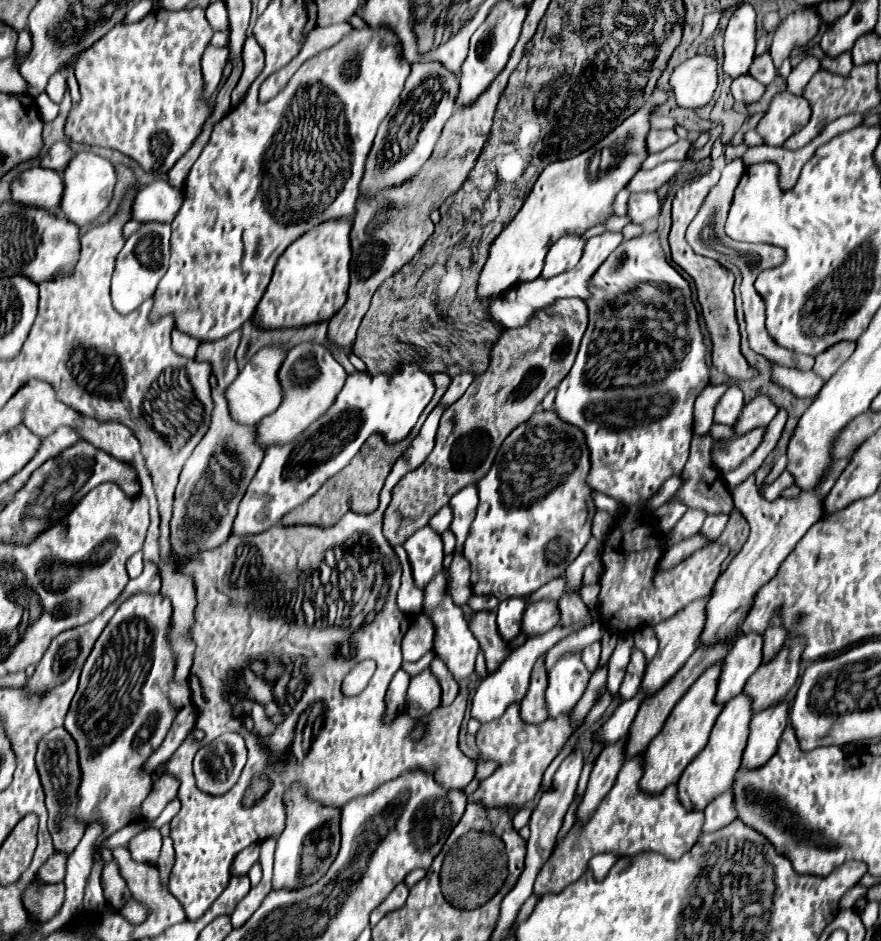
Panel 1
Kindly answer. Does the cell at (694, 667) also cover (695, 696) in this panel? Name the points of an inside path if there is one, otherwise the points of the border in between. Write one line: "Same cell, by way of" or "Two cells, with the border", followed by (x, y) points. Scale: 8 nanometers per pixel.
Two cells, with the border (672, 711), (676, 703), (686, 694), (686, 691), (698, 680), (698, 677), (701, 677), (708, 667), (721, 662)

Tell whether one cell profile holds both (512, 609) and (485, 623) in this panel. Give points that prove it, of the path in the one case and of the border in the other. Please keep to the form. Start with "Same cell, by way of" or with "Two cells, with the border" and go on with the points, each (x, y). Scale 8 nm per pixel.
Two cells, with the border (495, 611), (497, 613), (496, 618), (498, 631), (500, 632), (502, 639), (507, 642)

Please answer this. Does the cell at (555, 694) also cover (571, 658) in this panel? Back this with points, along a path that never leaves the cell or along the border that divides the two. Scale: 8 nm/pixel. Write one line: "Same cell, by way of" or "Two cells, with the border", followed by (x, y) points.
Same cell, by way of (559, 699)

